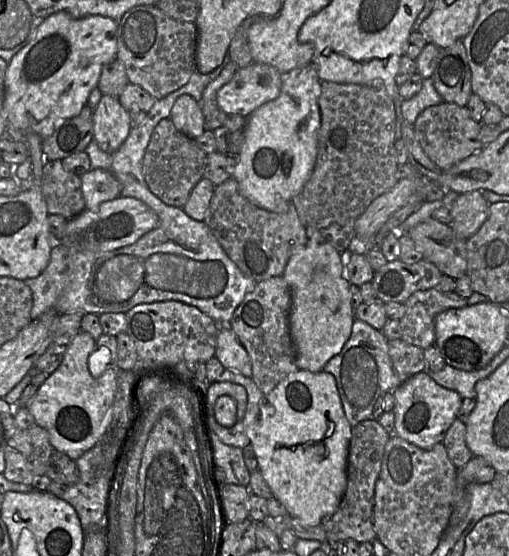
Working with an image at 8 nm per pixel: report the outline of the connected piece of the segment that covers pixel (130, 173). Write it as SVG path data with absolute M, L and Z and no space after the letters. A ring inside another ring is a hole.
M227 51L223 63L212 72L202 74L196 70L184 86L157 99L143 123L131 128L116 152L106 153L94 139L91 140L85 150L91 169L111 172L121 184L120 196L142 201L158 216L159 224L132 245L109 252L89 251L79 244L53 242L45 270L37 277L24 280L32 291L32 320L50 309L58 314L84 312L101 315L126 313L142 303L176 300L198 308L216 323L230 322L235 309L257 282L240 271L204 221L194 220L183 208L160 200L151 192L143 175L143 157L159 121L170 117L171 109L181 95L190 95L199 103L205 87L229 62Z

